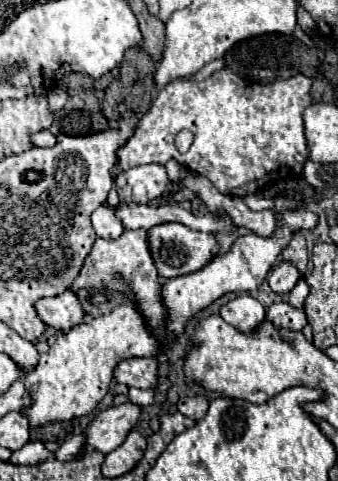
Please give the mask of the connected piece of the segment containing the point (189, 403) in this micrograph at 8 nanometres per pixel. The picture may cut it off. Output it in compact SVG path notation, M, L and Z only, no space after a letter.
M203 395L183 397L183 399L179 399L179 403L177 403L177 409L179 409L185 417L189 417L189 419L193 419L193 421L203 419L203 417L207 415L207 407L209 407L209 401L207 401Z

